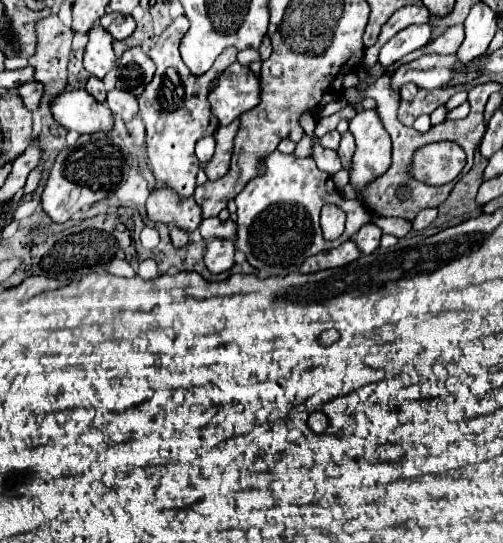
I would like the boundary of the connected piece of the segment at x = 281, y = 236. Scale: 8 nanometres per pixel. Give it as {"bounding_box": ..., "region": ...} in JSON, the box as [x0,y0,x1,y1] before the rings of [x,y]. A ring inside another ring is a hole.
{"bounding_box":[234,151,372,277],"region":[[[272,151],[270,155],[262,157],[260,165],[262,175],[250,179],[234,199],[238,205],[236,249],[246,253],[246,259],[252,267],[268,271],[272,277],[296,273],[306,257],[350,241],[350,237],[362,225],[372,221],[372,213],[366,211],[358,199],[346,201],[340,195],[332,177],[320,171],[312,157],[298,159],[294,155]],[[326,203],[334,203],[346,211],[346,229],[336,241],[326,241],[318,225],[320,209]]]}

